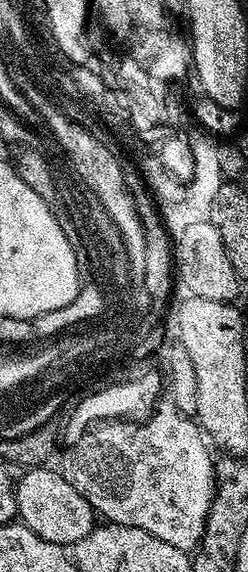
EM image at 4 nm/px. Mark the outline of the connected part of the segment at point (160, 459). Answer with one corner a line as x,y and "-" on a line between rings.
171,402
161,403
159,407
160,416
156,416
156,420
152,420
152,424
144,424
144,428
132,428
132,424
100,424
100,428
92,428
92,432
88,432
88,436
84,436
84,440
80,440
80,444
78,444
78,446
82,446
82,466
68,466
68,463
61,459
58,471
61,476
66,478
66,482
70,482
70,486
74,486
74,490
78,490
78,494
82,494
82,498
86,498
86,502
90,502
93,510
105,521
146,530
146,534
154,534
154,538
162,538
162,542
170,542
170,546
178,546
178,550
191,553
200,544
202,534
206,530
208,511
212,500
216,497
216,465
214,456
208,453
210,444
199,423
193,417
179,412

